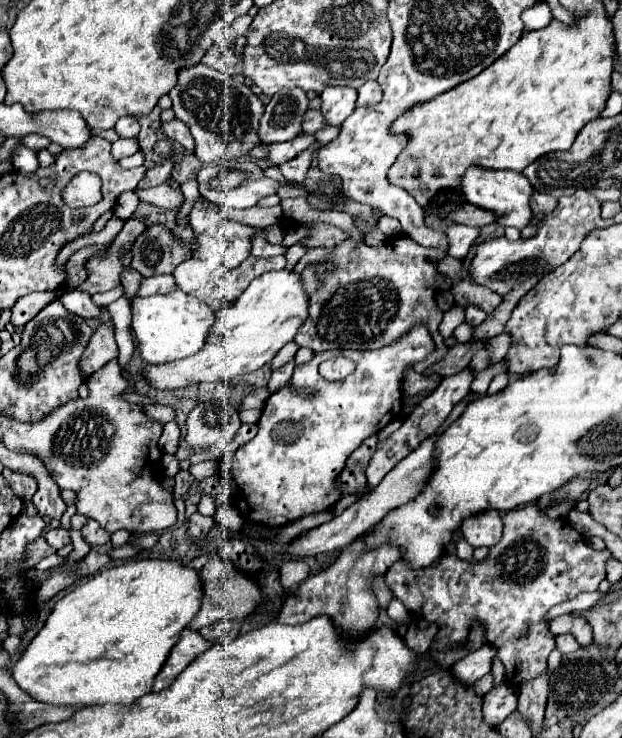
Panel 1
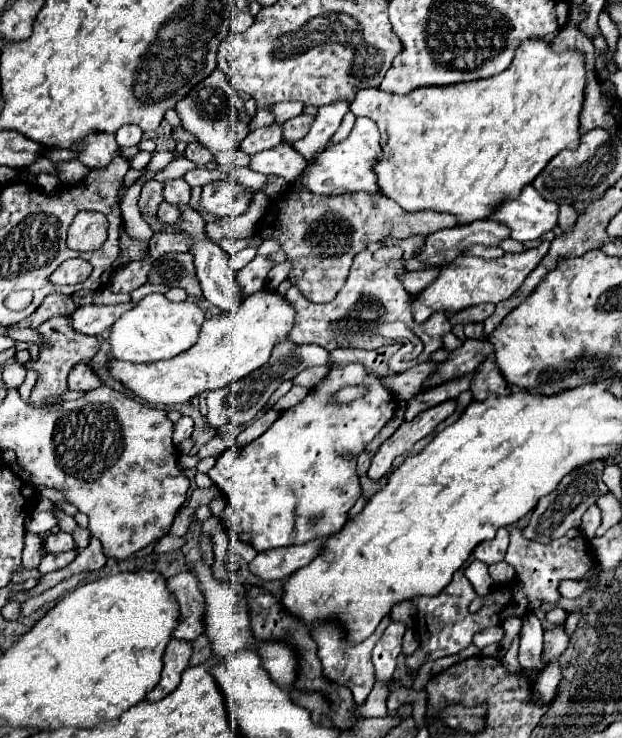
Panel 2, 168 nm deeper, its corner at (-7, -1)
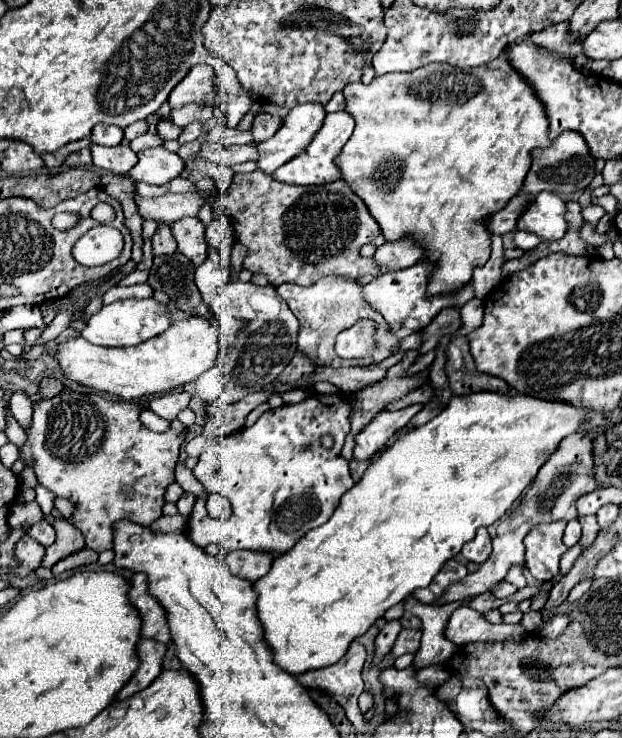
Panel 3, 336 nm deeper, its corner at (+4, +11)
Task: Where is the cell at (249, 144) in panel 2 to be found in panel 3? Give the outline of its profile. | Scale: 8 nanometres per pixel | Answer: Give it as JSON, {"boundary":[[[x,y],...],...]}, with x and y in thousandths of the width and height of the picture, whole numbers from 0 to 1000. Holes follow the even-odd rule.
{"boundary":[[[339,169],[336,183],[342,191],[368,199],[368,196],[387,196],[387,194],[404,194],[407,183],[404,178],[387,178],[387,175],[368,175],[362,169]]]}

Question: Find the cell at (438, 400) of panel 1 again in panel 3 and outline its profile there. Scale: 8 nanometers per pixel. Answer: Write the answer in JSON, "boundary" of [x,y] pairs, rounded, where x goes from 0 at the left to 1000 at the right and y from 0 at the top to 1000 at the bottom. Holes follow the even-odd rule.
{"boundary":[[[658,549],[651,554],[641,557],[616,557],[609,560],[609,565],[603,565],[600,576],[590,576],[590,581],[584,581],[584,587],[577,587],[577,592],[571,592],[571,622],[574,625],[590,625],[596,622],[616,603],[619,598],[645,579],[651,579],[674,557],[680,554],[680,549]]]}

